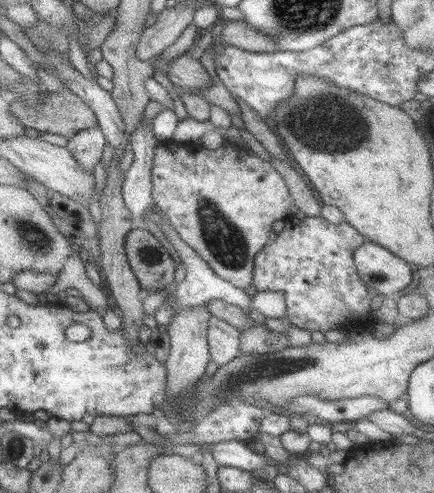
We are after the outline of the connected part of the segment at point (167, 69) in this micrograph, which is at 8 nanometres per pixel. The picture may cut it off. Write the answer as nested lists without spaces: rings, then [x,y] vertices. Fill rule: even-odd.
[[[187,53],[181,54],[170,62],[165,61],[162,54],[157,55],[154,61],[154,70],[167,74],[167,78],[176,87],[198,90],[212,85],[209,74],[201,65],[201,61]]]

